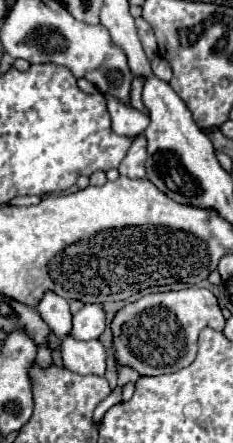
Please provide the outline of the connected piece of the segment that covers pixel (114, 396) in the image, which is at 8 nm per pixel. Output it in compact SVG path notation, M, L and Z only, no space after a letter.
M113 389L99 405L97 405L97 409L95 409L95 415L93 415L93 419L95 419L95 423L103 417L103 413L111 407L111 405L115 405L115 403L119 403L121 401L121 389Z

